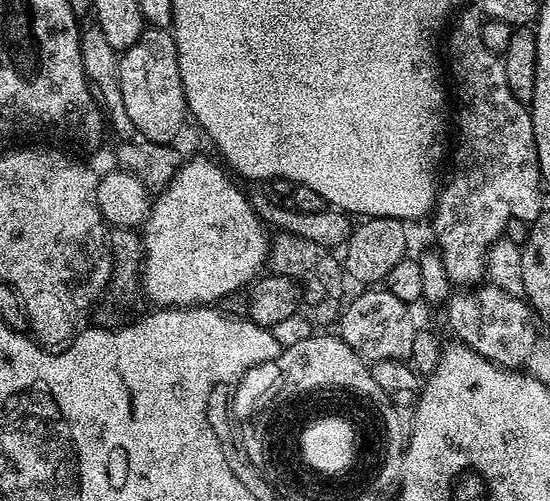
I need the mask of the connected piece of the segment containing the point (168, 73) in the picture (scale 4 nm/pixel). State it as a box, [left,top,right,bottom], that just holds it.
[117,27,187,145]

